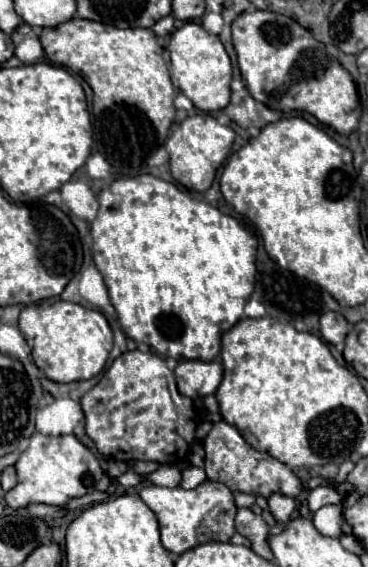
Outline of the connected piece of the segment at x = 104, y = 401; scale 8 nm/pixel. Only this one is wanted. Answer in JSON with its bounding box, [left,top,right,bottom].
[81,349,201,465]

